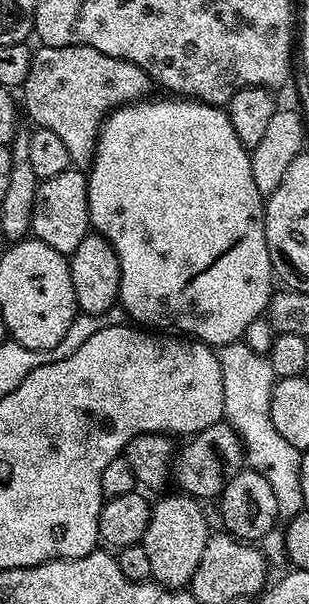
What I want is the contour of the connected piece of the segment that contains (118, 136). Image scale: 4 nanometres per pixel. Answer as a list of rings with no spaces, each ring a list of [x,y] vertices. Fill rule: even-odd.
[[[145,98],[135,101],[131,104],[124,104],[121,108],[117,108],[115,112],[108,115],[108,119],[104,121],[100,128],[100,135],[96,137],[96,154],[92,157],[92,163],[87,169],[88,177],[88,209],[90,210],[90,225],[99,235],[108,240],[110,246],[116,251],[116,257],[120,263],[120,295],[118,304],[126,313],[127,319],[135,322],[137,325],[143,326],[148,330],[175,330],[177,333],[183,334],[188,338],[195,338],[209,346],[223,346],[225,344],[235,344],[241,339],[240,336],[259,316],[263,317],[268,310],[268,303],[271,302],[274,295],[274,287],[272,288],[272,280],[274,281],[274,273],[272,270],[272,259],[270,258],[270,250],[266,246],[266,226],[264,225],[264,205],[266,197],[258,190],[258,186],[254,182],[254,173],[250,171],[250,152],[249,149],[242,146],[242,142],[238,142],[238,134],[234,134],[234,126],[230,126],[230,118],[227,111],[223,107],[215,104],[204,104],[201,100],[195,98],[168,98],[172,100],[152,100],[153,98]]]

